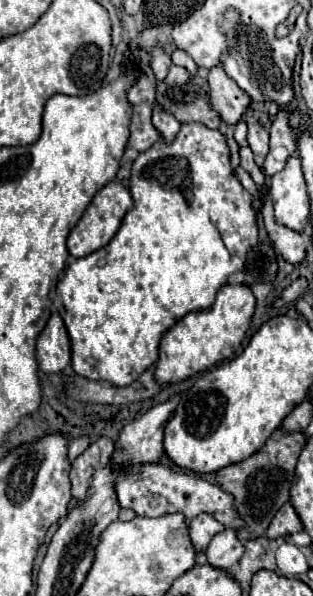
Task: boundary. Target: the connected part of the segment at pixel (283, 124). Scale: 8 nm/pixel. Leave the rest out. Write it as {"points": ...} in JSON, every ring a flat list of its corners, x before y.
{"points":[[279,109,279,113,273,119,271,125,271,147,269,147,269,155,263,163,263,169,267,175,275,175,279,173,287,159,291,155,295,155,297,151,297,139,295,139,295,129,289,125,289,117,291,111,283,111]]}

